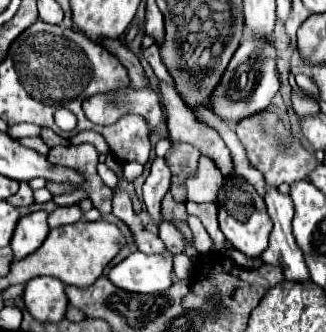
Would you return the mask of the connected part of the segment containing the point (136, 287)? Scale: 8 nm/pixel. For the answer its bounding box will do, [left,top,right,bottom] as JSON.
[109,251,171,293]

